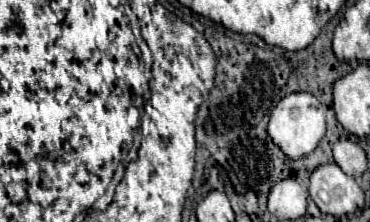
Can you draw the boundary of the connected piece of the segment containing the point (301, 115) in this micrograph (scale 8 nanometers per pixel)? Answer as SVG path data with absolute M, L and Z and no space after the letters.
M290 93L278 101L268 121L268 135L290 159L300 159L310 155L326 133L326 115L322 103L310 93Z

